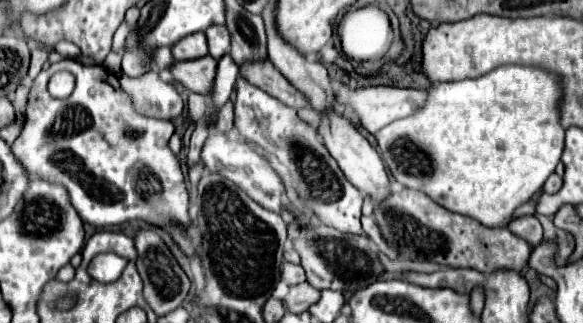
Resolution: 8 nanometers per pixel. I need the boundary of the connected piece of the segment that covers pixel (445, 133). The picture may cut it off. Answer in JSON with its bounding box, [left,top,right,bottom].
[374,65,564,227]

